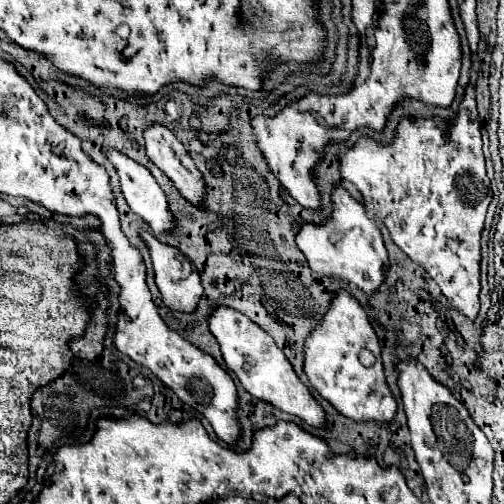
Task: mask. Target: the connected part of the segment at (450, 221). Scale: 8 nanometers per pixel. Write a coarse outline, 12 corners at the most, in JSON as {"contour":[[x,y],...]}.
{"contour":[[474,78],[454,120],[362,136],[340,172],[454,310],[480,310]]}

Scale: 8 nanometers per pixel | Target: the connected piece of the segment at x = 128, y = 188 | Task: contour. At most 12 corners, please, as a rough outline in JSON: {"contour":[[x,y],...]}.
{"contour":[[120,152],[106,156],[122,194],[156,236],[174,214],[154,176]]}

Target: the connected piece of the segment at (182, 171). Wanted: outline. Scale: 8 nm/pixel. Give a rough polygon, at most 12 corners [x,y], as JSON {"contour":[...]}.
{"contour":[[164,126],[144,132],[148,158],[192,204],[206,182],[184,144]]}

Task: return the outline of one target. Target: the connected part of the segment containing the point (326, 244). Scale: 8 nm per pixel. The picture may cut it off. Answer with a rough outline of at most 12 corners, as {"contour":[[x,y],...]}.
{"contour":[[344,188],[332,222],[304,224],[296,244],[316,274],[366,294],[384,284],[376,222]]}

